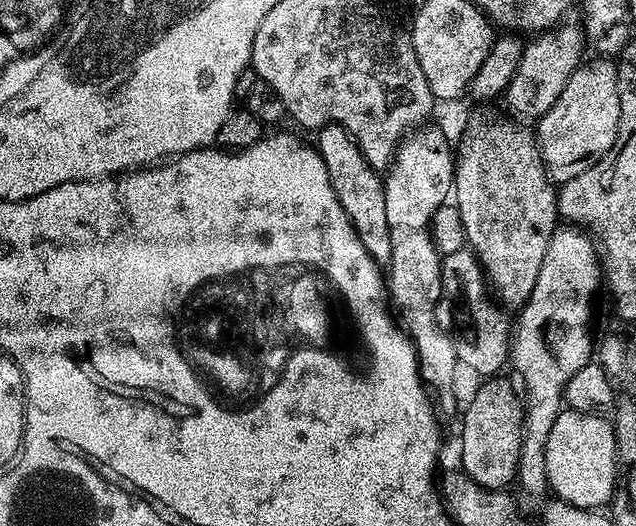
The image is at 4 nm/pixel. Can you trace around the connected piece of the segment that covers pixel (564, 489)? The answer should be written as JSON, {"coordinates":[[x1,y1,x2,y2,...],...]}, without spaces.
{"coordinates":[[561,409,546,440,546,476,548,490,557,499,584,510,607,507,616,487,616,437,611,421,603,414]]}

